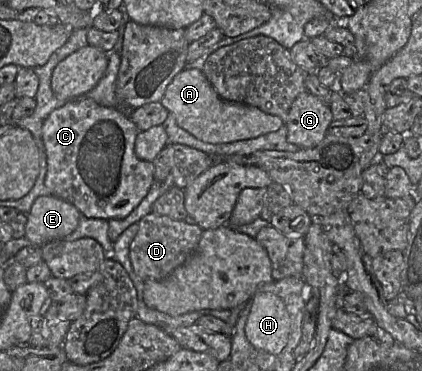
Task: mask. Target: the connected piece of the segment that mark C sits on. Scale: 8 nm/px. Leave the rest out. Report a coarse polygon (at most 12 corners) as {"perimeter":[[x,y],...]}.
{"perimeter":[[85,95],[43,123],[45,186],[124,219],[155,181],[139,132]]}

